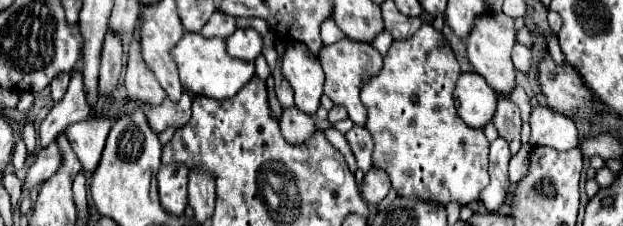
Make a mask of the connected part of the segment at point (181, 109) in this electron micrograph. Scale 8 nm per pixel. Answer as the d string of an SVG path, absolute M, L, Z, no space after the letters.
M184 91L178 103L164 99L158 107L144 107L148 123L154 127L156 133L164 131L166 127L184 127L190 121L190 107L192 107L192 93Z

